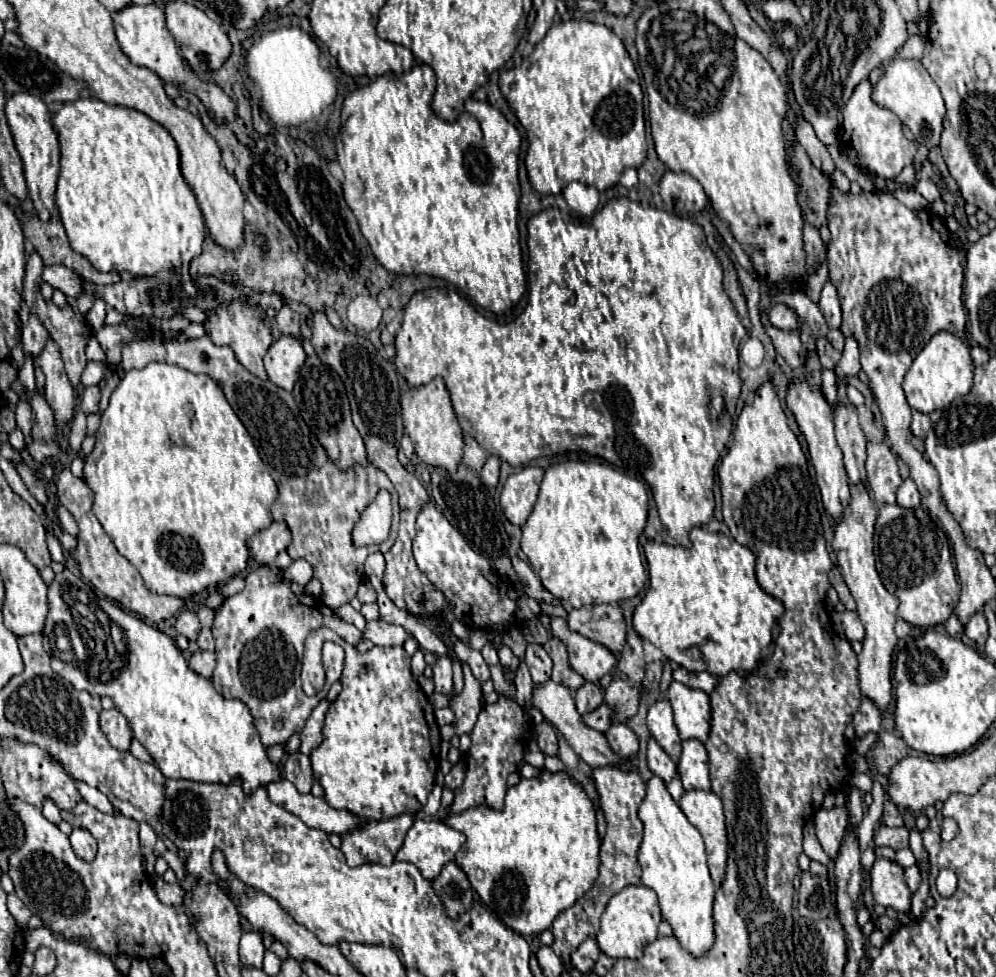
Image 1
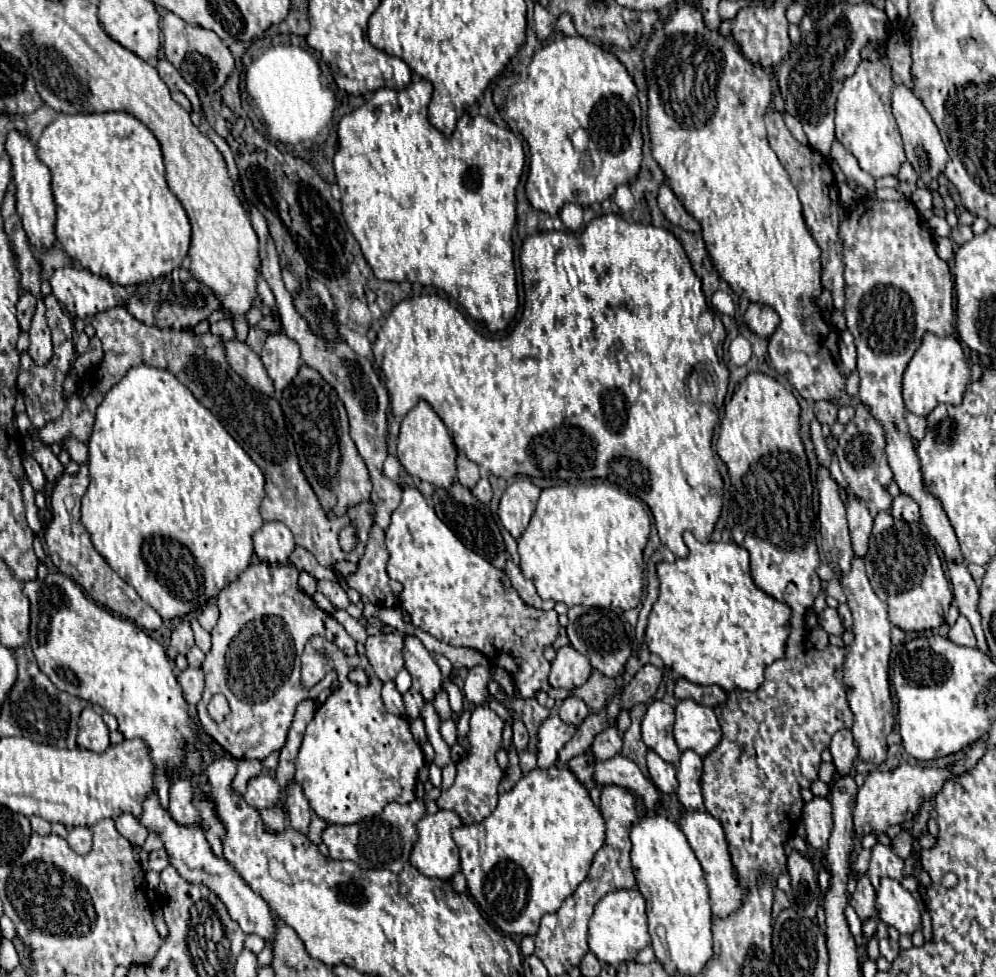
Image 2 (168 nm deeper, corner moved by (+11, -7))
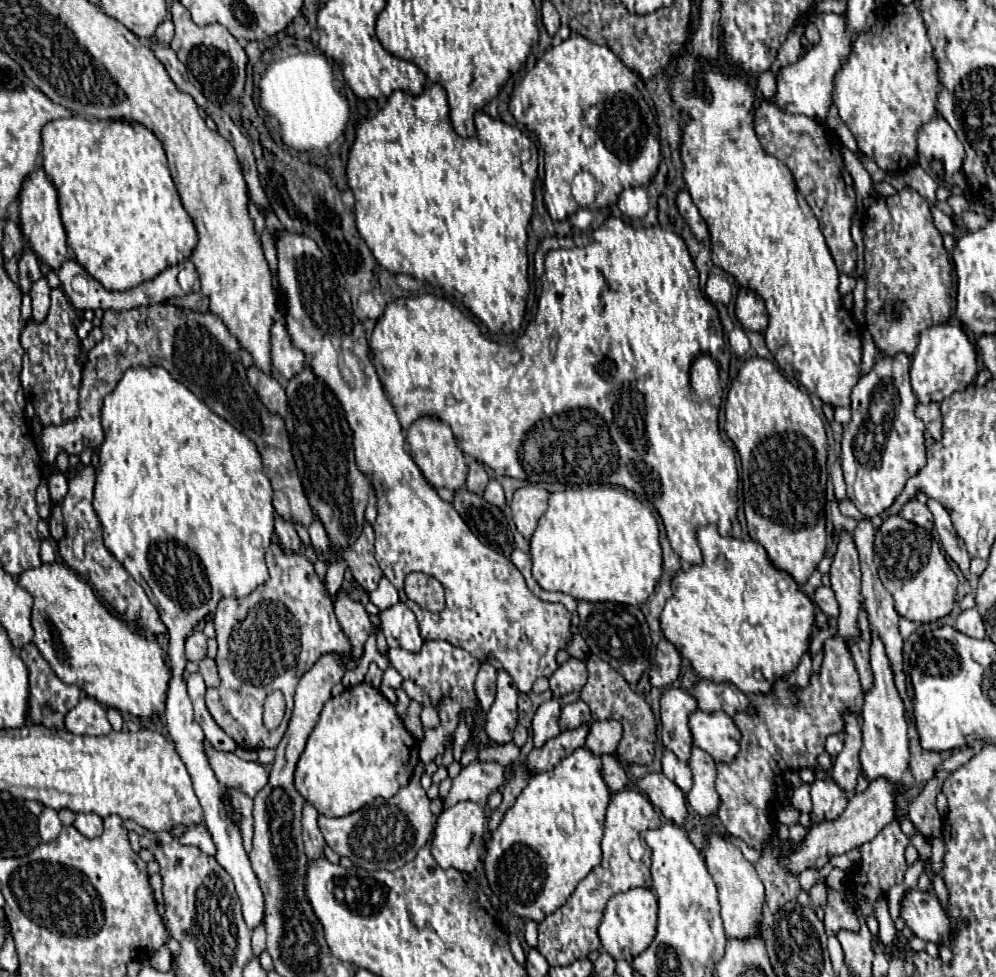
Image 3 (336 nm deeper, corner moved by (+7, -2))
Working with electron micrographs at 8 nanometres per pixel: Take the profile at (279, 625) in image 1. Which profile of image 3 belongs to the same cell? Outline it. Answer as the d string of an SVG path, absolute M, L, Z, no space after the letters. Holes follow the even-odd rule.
M270 546L266 554L270 578L244 598L224 598L214 614L218 640L218 674L220 686L208 688L206 706L216 724L242 744L246 750L276 748L286 732L294 690L304 672L308 672L324 650L344 654L348 640L340 634L332 610L332 598L324 594L314 566L302 554L284 554L280 546ZM282 690L286 696L286 714L276 730L266 730L262 724L262 706L266 692Z

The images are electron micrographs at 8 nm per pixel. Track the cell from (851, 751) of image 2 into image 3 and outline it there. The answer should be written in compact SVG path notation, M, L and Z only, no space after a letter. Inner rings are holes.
M832 734L832 736L828 736L826 742L824 742L824 748L826 748L826 752L828 752L832 758L836 758L836 754L842 750L842 746L844 746L844 734Z

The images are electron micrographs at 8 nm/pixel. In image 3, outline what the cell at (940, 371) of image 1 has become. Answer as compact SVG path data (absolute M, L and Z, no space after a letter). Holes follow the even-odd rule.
M940 324L920 334L920 344L912 356L910 380L918 402L942 402L950 394L964 390L978 373L977 352L968 336L956 324Z

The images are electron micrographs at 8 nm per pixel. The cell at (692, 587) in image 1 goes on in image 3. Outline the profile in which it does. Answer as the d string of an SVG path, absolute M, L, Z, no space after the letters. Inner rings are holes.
M714 524L698 530L698 542L704 564L674 576L672 596L660 614L660 628L704 680L730 682L744 694L768 694L772 692L774 682L794 672L800 658L808 652L816 604L786 570L780 570L770 562L768 552L758 542L736 540L730 536L724 538Z

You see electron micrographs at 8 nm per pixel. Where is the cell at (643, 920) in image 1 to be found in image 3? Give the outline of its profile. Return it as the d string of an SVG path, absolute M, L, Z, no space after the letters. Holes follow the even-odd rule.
M632 888L628 892L616 894L616 898L608 902L598 928L602 948L616 960L636 958L650 946L656 934L656 918L658 918L658 902L656 894L650 888Z

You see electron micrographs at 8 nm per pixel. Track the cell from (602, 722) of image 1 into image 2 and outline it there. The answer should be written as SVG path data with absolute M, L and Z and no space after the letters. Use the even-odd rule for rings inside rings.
M552 715L540 725L538 731L538 767L552 767L558 759L558 751L574 737L576 725L564 723L558 715Z

